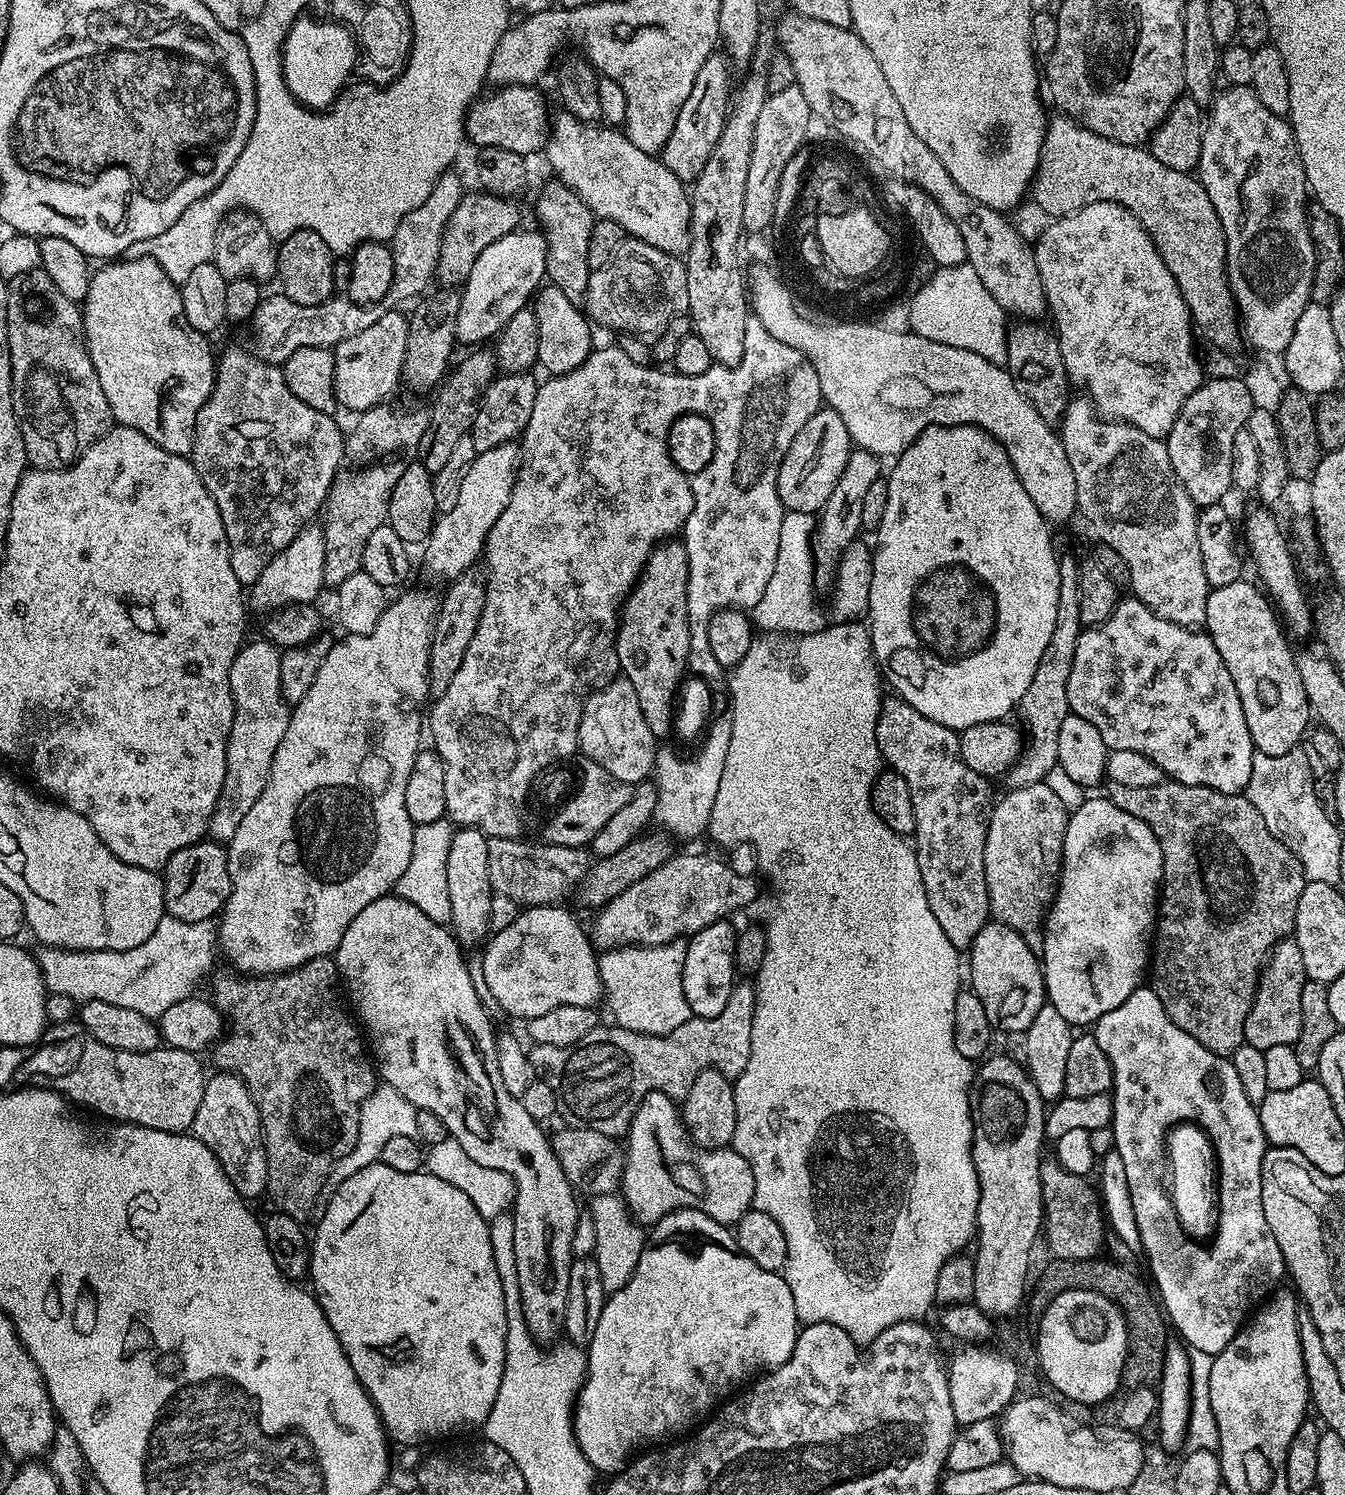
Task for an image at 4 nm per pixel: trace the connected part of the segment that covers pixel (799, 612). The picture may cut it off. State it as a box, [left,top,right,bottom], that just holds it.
[750,511,826,636]

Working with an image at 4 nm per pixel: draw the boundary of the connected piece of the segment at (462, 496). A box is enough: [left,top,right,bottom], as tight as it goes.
[423,443,520,582]

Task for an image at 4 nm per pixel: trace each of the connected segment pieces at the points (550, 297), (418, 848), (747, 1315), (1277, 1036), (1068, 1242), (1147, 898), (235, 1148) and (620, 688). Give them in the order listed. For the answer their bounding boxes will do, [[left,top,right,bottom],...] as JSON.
[[534,282,594,376],[394,819,453,925],[572,1208,798,1474],[1245,938,1307,1052],[1040,1154,1106,1259],[1042,798,1164,1026],[190,1071,268,1202],[578,678,658,784]]

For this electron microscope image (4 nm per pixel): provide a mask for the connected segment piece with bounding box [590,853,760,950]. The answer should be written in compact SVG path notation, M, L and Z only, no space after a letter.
M676 854L599 909L596 925L590 928L591 939L597 949L616 950L621 946L668 944L691 936L759 899L760 892L752 892L752 884L748 884L749 876L706 854Z

